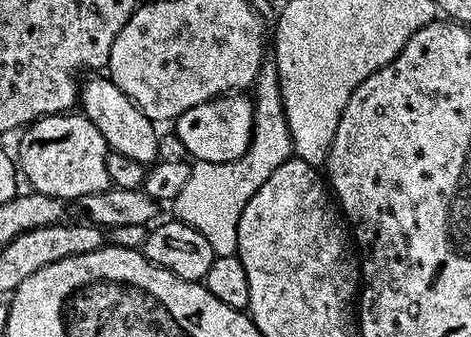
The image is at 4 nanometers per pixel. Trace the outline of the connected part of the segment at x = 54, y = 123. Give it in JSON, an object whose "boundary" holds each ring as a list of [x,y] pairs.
{"boundary":[[[69,111],[56,113],[53,117],[41,117],[33,121],[19,134],[20,157],[18,153],[18,169],[26,180],[32,184],[31,188],[42,195],[54,195],[65,199],[79,199],[109,188],[110,182],[106,171],[106,159],[110,152],[106,139],[102,139],[102,131],[90,123],[83,112]]]}

